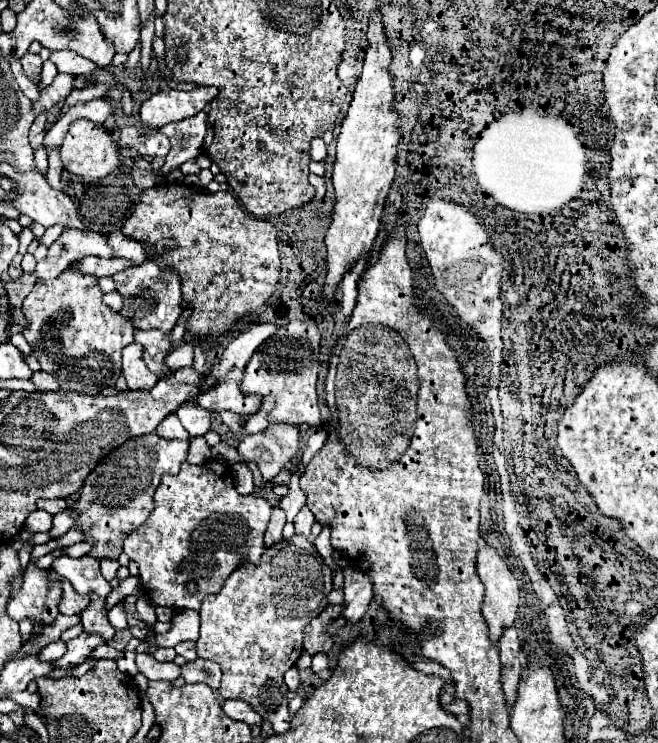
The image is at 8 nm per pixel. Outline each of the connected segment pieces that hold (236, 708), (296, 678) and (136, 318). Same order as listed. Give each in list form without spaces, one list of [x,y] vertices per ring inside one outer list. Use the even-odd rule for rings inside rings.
[[[226,700],[224,702],[224,712],[234,720],[246,722],[248,726],[262,724],[262,716],[256,710],[252,710],[252,706],[244,700]]]
[[[292,666],[290,670],[284,674],[284,682],[286,682],[286,686],[292,692],[296,692],[301,684],[299,671],[296,666]]]
[[[146,260],[140,266],[128,268],[116,276],[112,276],[118,284],[118,294],[124,300],[124,314],[134,328],[158,328],[164,334],[170,334],[178,316],[182,314],[182,290],[180,276],[172,270],[162,270],[154,260]]]

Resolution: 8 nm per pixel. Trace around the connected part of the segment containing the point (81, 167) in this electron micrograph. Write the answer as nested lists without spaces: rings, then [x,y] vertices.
[[[76,120],[70,126],[70,130],[64,138],[64,144],[60,148],[60,158],[62,158],[62,164],[66,166],[66,170],[70,170],[72,174],[78,174],[82,178],[88,178],[88,180],[104,178],[114,168],[120,166],[118,144],[112,140],[110,130],[106,130],[102,124],[94,124],[90,120]]]

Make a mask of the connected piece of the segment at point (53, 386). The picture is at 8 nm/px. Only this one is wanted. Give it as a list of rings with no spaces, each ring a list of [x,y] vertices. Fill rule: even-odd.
[[[34,372],[32,382],[34,382],[42,392],[46,392],[46,390],[58,390],[58,388],[60,388],[60,384],[58,384],[58,382],[54,380],[54,376],[50,376],[48,372]]]

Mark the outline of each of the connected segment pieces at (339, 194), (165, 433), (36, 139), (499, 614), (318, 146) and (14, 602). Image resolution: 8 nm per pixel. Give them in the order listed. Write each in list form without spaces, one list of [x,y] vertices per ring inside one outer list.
[[[380,10],[370,12],[368,26],[368,50],[364,60],[362,76],[354,90],[354,100],[348,108],[348,114],[342,122],[338,144],[336,144],[336,162],[334,162],[334,190],[336,190],[336,206],[332,224],[326,232],[326,264],[328,276],[324,286],[324,302],[334,296],[334,290],[342,276],[358,262],[362,252],[368,252],[378,234],[380,216],[384,210],[384,202],[394,180],[396,170],[396,150],[400,142],[400,126],[398,114],[394,106],[394,90],[390,76],[392,62],[392,46],[384,34],[382,14]]]
[[[176,414],[166,416],[166,418],[160,422],[160,426],[156,428],[156,434],[162,436],[162,438],[184,438],[184,440],[190,438],[190,434],[186,432],[186,428],[182,426],[182,422],[178,420]]]
[[[40,113],[37,115],[33,125],[30,128],[29,141],[34,150],[37,150],[43,146],[45,136],[44,126],[46,124],[46,120],[46,113]]]
[[[482,542],[480,550],[478,550],[478,558],[476,558],[476,568],[478,568],[478,576],[486,586],[486,596],[484,596],[484,604],[482,604],[482,616],[490,628],[490,640],[496,644],[502,630],[512,626],[516,620],[516,612],[518,612],[518,600],[520,600],[520,588],[518,588],[518,580],[514,578],[514,574],[510,572],[510,568],[502,562],[502,558],[498,556],[498,552]]]
[[[315,138],[310,145],[310,158],[312,161],[324,161],[328,155],[327,145],[322,138]]]
[[[30,560],[20,592],[8,602],[8,614],[14,620],[28,618],[34,622],[34,626],[42,628],[54,622],[60,598],[60,582],[52,582],[48,578],[48,570],[40,570],[36,566],[36,560]]]

